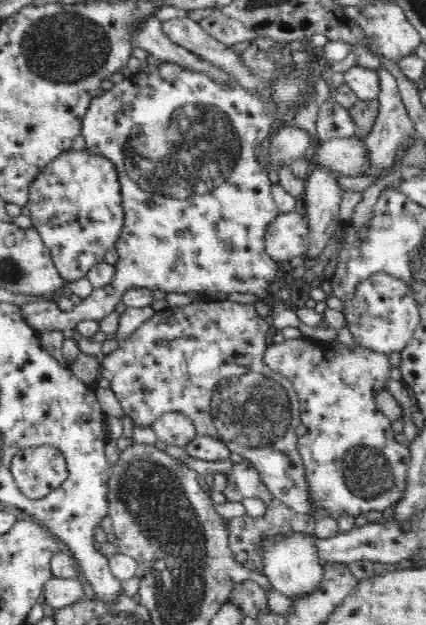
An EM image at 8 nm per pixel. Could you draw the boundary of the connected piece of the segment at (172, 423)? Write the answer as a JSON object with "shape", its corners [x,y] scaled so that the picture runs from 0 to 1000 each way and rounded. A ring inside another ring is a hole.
{"shape":[[[392,659],[357,675],[371,704],[434,717],[465,694],[458,677],[430,659]]]}

